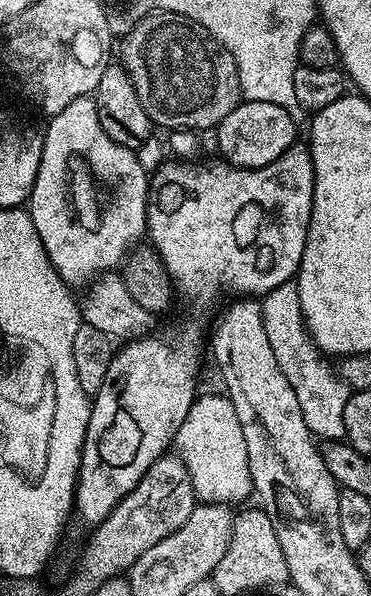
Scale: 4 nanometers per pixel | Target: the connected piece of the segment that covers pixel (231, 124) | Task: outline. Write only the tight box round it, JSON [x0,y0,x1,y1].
[218,100,299,168]

